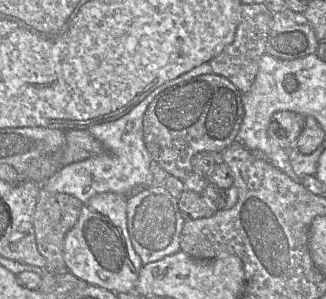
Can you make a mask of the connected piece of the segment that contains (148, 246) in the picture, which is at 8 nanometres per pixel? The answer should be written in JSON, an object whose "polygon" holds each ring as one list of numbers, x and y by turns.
{"polygon":[[162,184,135,192,126,200,127,227,132,246,143,264,156,262,181,250,180,237,185,219,173,197]]}

